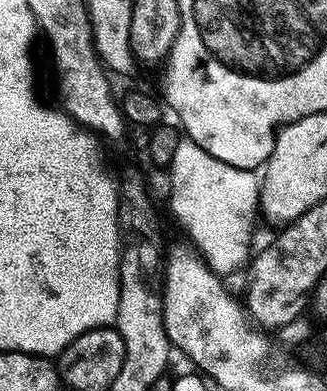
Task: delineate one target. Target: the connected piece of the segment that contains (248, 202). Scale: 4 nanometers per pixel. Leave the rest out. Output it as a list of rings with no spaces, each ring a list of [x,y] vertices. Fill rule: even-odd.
[[[186,138],[180,139],[179,141],[179,145],[177,146],[177,151],[175,151],[175,153],[173,153],[173,158],[171,159],[171,163],[169,165],[169,171],[171,171],[171,195],[169,195],[169,201],[171,203],[174,204],[175,206],[175,213],[176,216],[179,216],[179,219],[183,222],[183,224],[186,225],[186,229],[185,229],[185,234],[186,234],[186,239],[188,241],[192,241],[193,243],[195,243],[195,245],[193,245],[194,251],[196,253],[198,253],[198,255],[200,257],[202,257],[202,259],[205,261],[206,265],[208,268],[211,269],[212,272],[216,273],[216,274],[224,274],[223,272],[235,272],[238,270],[239,267],[244,265],[246,265],[248,263],[248,261],[250,261],[252,259],[253,256],[253,247],[251,248],[251,235],[254,234],[255,232],[255,216],[256,216],[256,220],[257,220],[257,213],[259,212],[259,181],[260,181],[260,177],[258,175],[256,175],[256,173],[254,171],[252,171],[252,169],[250,168],[238,168],[237,166],[229,166],[229,162],[221,162],[221,158],[213,158],[213,154],[209,154],[208,152],[206,152],[205,150],[201,150],[201,146],[197,146],[197,142],[193,142],[192,140],[188,140]]]

